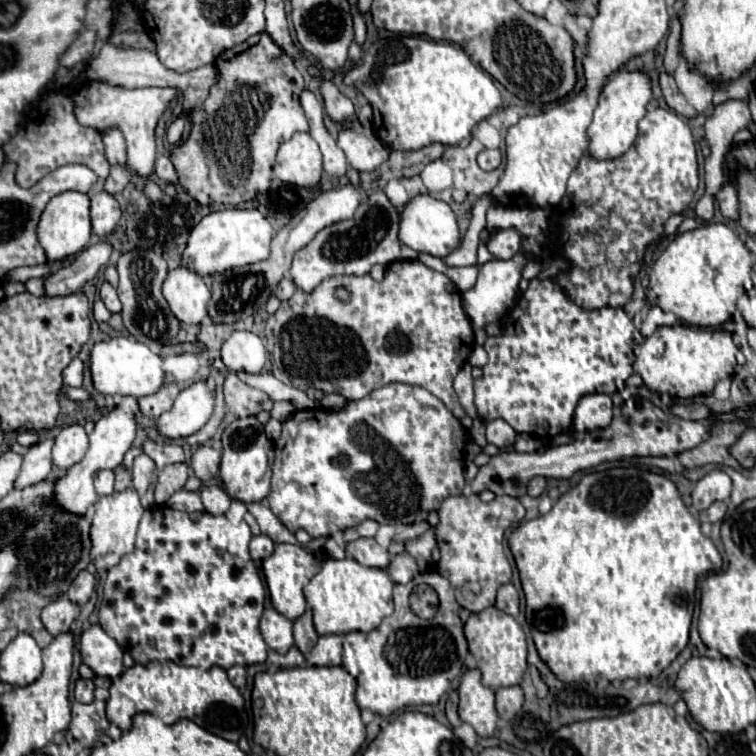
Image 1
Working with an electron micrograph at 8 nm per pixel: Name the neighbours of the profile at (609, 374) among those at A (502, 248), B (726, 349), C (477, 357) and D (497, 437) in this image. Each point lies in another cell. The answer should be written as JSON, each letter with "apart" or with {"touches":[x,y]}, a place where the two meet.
{"A":"apart","B":{"touches":[634,355]},"C":{"touches":[486,356]},"D":{"touches":[504,420]}}

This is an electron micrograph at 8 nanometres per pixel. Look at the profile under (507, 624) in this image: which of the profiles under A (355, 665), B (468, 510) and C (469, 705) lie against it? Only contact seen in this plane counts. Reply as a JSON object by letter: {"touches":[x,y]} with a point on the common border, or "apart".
{"A":{"touches":[465,638]},"B":{"touches":[483,609]},"C":{"touches":[481,679]}}

